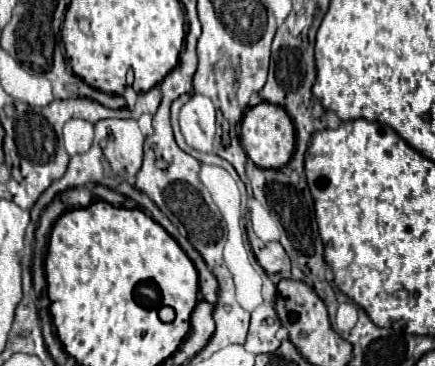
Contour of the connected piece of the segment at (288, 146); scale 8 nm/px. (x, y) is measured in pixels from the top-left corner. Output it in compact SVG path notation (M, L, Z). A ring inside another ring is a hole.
M261 102L249 108L241 120L241 144L247 156L265 170L283 168L295 150L295 128L291 118L281 110L281 106L273 106L269 102Z

